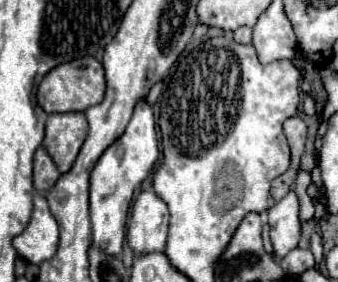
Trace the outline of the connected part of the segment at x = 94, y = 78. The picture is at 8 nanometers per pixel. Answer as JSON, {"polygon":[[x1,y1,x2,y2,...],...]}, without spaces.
{"polygon":[[93,56,77,58,65,64,59,64,51,70,37,90,37,102,45,112,83,112,89,106,95,106,105,96,105,72,99,60]]}

